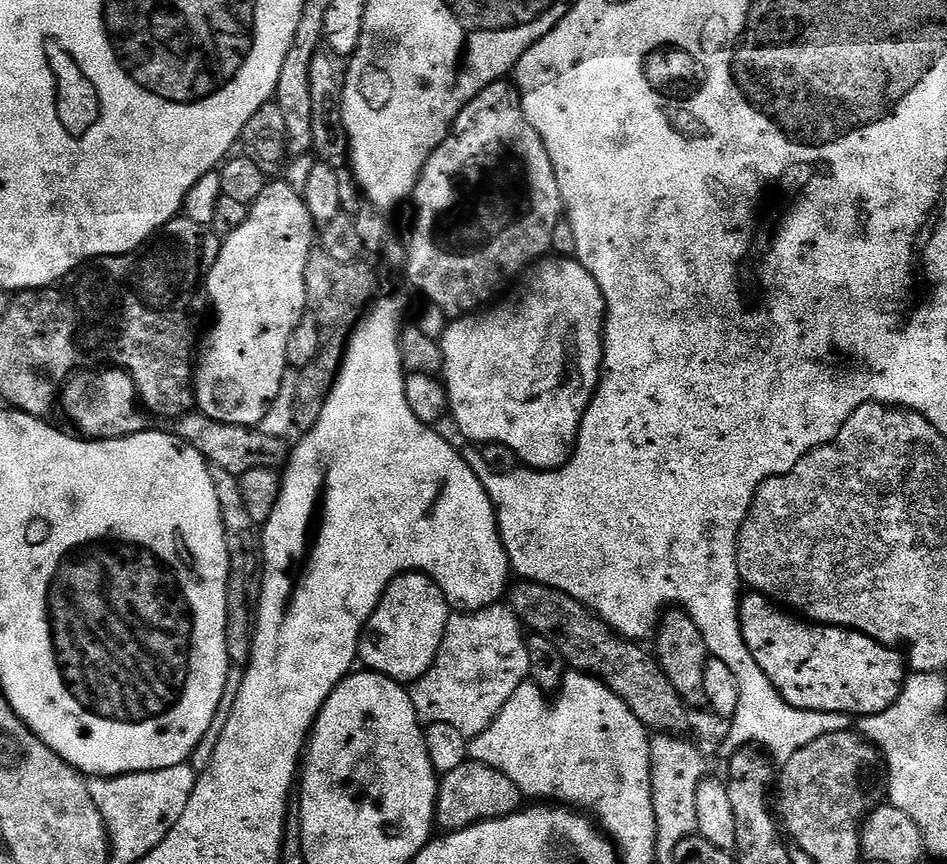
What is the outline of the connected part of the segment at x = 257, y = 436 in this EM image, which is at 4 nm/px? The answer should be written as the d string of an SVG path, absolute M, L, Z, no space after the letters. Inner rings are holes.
M193 410L187 416L179 417L178 424L180 424L180 429L178 429L180 439L194 446L194 450L201 452L209 465L222 466L222 470L236 477L246 474L246 470L258 470L259 468L280 470L287 465L290 455L290 444L287 444L289 441L283 436L262 434L258 426L247 428L237 424L218 422L199 410Z

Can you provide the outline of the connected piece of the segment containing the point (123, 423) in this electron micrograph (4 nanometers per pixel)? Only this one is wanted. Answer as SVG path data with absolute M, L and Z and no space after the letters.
M104 366L99 370L84 370L73 375L62 389L62 404L63 400L64 412L72 419L73 426L77 428L75 431L85 437L119 440L121 436L149 431L149 413L142 407L132 375L123 368Z

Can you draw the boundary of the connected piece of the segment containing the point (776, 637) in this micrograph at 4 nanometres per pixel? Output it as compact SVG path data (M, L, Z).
M749 591L740 601L740 635L766 678L770 678L786 703L811 712L833 712L863 718L886 710L899 698L906 679L906 660L895 647L880 644L855 630L809 622L804 618L795 620L791 614L759 592Z

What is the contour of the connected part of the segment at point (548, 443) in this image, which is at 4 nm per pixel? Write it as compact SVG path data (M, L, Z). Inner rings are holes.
M544 258L531 265L523 273L519 283L499 302L493 303L483 310L477 310L469 315L453 319L447 325L442 337L442 347L444 349L442 380L447 387L451 419L456 419L456 424L460 427L461 434L468 439L468 442L476 446L485 446L487 444L508 446L532 470L555 470L564 467L565 462L572 457L572 450L576 446L576 439L580 433L582 418L594 398L596 389L600 386L600 370L604 366L605 315L606 309L602 290L598 286L596 279L580 265L579 260L575 258Z

